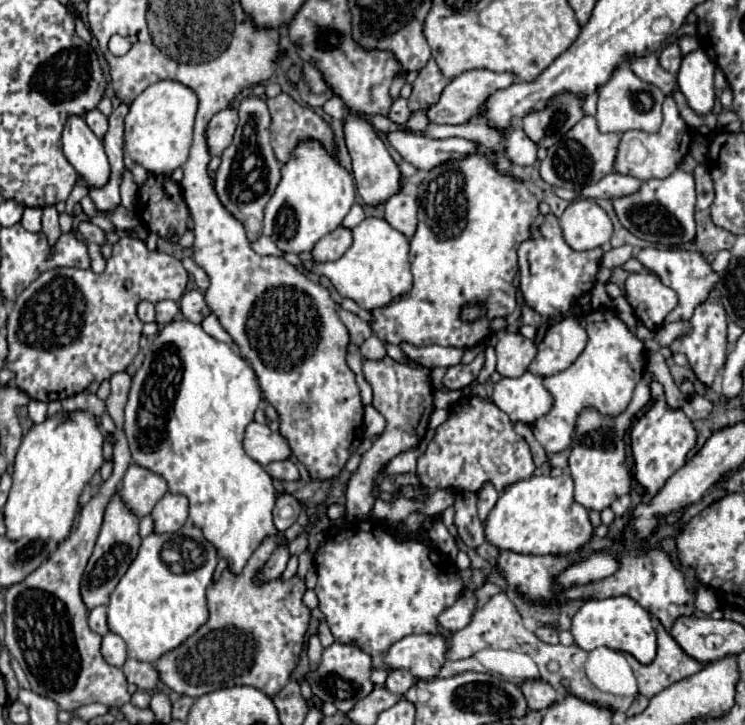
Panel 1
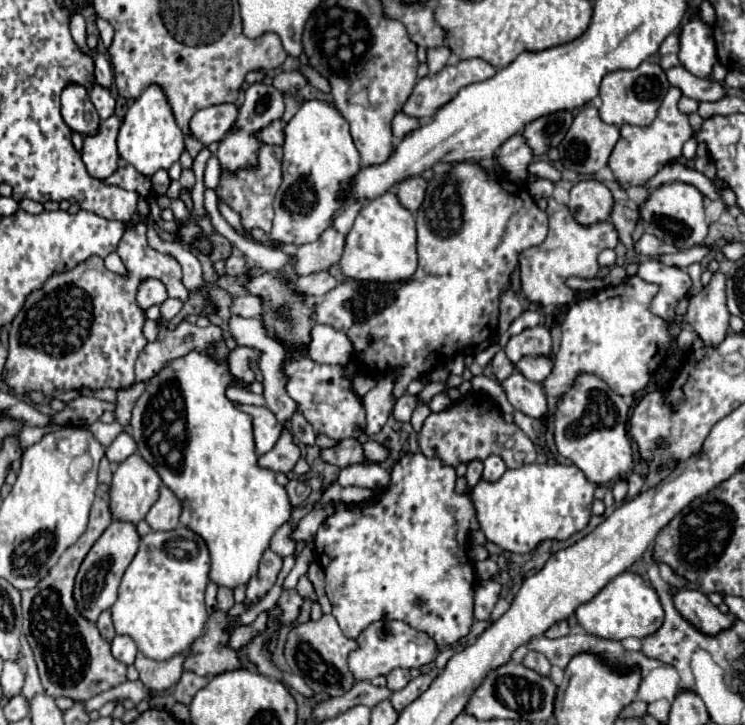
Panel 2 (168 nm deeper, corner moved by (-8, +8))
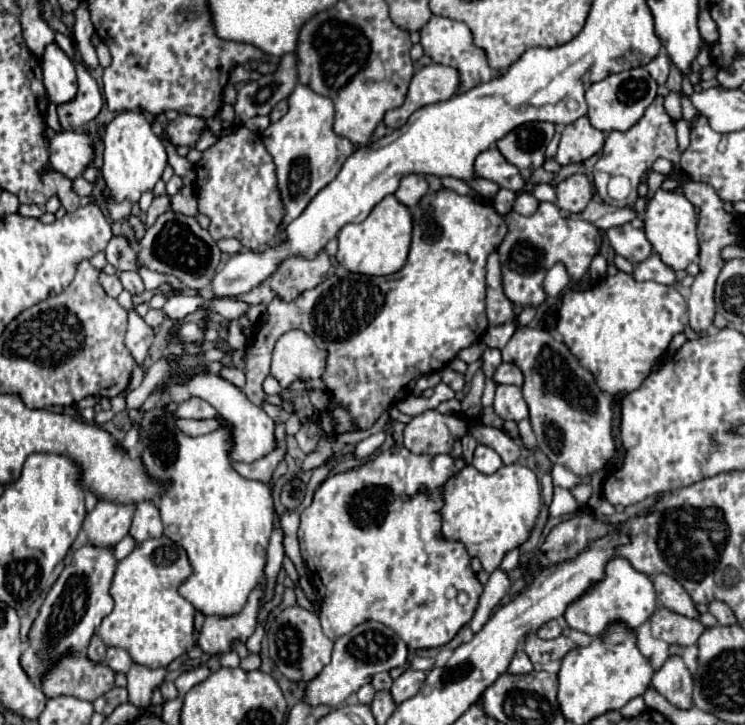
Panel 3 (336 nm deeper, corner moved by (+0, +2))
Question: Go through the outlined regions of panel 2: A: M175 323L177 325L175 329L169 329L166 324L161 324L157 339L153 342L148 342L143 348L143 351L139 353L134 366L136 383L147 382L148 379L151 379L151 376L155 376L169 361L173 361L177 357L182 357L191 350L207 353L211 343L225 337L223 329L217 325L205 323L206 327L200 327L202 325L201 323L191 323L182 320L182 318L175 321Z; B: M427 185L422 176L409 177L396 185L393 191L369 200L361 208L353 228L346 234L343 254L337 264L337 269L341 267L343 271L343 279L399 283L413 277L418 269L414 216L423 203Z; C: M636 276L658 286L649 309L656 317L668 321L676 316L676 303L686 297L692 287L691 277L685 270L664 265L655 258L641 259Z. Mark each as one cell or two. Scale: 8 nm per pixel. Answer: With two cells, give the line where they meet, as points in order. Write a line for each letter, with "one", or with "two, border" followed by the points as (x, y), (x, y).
A: one
B: two, border (393, 190), (398, 201), (414, 215)
C: one

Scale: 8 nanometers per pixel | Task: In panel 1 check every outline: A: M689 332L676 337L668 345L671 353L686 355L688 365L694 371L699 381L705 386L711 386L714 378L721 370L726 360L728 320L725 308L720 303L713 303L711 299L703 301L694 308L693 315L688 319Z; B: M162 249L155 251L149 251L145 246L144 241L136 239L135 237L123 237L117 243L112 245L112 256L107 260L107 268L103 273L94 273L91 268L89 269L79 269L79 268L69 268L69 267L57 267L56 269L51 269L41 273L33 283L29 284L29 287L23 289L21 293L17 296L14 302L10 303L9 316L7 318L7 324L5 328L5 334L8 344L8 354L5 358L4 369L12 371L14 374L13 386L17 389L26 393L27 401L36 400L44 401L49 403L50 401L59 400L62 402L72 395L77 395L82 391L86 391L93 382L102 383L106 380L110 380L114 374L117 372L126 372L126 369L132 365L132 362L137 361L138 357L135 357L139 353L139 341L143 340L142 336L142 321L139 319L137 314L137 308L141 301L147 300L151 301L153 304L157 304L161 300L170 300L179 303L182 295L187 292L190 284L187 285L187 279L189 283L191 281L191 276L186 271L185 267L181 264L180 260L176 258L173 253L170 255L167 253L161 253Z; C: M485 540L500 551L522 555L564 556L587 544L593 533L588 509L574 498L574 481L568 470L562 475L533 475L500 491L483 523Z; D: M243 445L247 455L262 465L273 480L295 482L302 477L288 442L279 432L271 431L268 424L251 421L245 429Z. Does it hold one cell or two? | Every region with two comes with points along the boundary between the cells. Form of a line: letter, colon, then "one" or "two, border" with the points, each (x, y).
A: one
B: one
C: one
D: two, border (292, 457), (274, 460), (263, 467)

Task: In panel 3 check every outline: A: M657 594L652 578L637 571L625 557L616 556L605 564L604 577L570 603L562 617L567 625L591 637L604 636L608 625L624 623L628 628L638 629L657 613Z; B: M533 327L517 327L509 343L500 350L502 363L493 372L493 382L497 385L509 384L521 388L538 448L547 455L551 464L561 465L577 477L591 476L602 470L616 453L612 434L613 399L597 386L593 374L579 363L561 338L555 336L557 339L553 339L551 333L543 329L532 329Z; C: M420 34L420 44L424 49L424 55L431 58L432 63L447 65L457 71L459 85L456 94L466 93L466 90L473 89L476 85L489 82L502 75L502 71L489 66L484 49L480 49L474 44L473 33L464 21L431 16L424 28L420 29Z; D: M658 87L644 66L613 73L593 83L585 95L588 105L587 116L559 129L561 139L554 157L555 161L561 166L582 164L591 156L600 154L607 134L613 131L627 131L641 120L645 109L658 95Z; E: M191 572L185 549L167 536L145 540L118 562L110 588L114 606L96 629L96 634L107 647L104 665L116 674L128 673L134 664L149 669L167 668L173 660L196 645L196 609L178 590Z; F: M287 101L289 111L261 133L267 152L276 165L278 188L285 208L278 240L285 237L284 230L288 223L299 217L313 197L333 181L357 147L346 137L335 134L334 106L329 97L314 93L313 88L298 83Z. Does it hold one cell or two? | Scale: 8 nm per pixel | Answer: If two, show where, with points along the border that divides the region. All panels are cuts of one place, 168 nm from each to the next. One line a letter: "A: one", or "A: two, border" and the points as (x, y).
A: one
B: two, border (502, 362), (512, 362), (518, 368), (523, 380), (520, 387)
C: one
D: two, border (585, 116), (592, 126), (601, 130), (606, 135)
E: two, border (107, 648), (109, 646), (119, 646), (134, 663)
F: one

